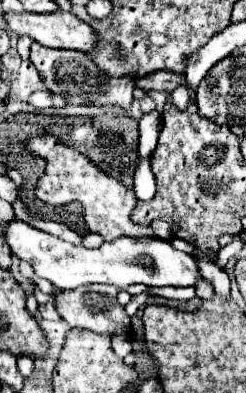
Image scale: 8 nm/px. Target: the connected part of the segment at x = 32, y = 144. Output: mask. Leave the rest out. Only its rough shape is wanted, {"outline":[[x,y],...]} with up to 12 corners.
{"outline":[[52,135],[26,141],[48,161],[38,199],[78,201],[104,241],[156,237],[136,225],[134,189]]}

